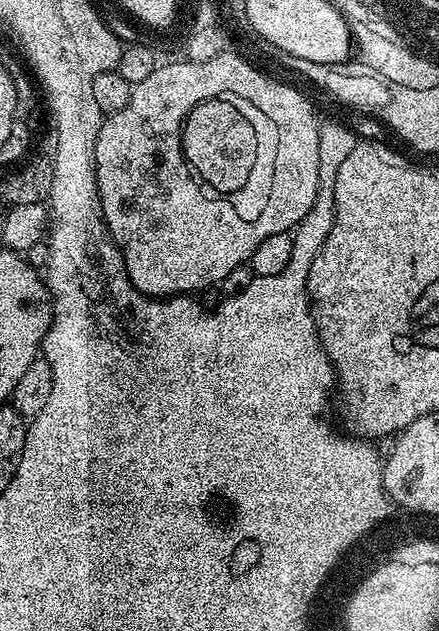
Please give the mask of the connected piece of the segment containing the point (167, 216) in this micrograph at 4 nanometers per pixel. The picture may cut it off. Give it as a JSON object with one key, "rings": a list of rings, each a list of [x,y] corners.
{"rings":[[[226,50],[211,58],[211,62],[194,64],[162,63],[155,74],[143,82],[133,85],[133,93],[123,106],[123,110],[110,112],[102,119],[99,138],[95,138],[95,170],[99,198],[103,206],[105,221],[117,249],[125,263],[129,281],[144,296],[168,298],[182,294],[197,294],[200,288],[209,288],[220,280],[225,280],[240,264],[244,265],[255,254],[263,238],[271,234],[283,234],[296,228],[297,224],[311,210],[319,190],[319,116],[313,113],[311,105],[301,92],[296,92],[289,84],[280,84],[269,76],[264,76],[257,68],[252,68],[241,56],[232,56]]]}

